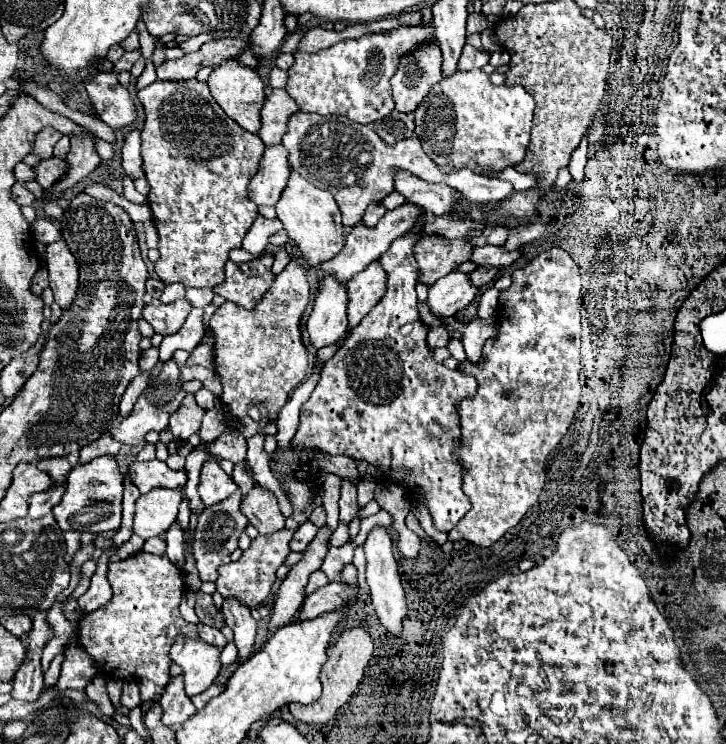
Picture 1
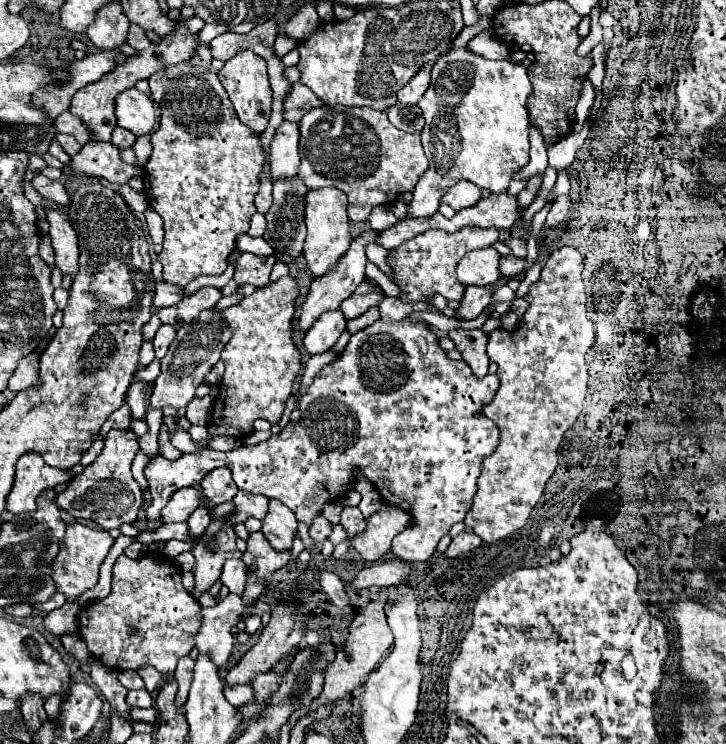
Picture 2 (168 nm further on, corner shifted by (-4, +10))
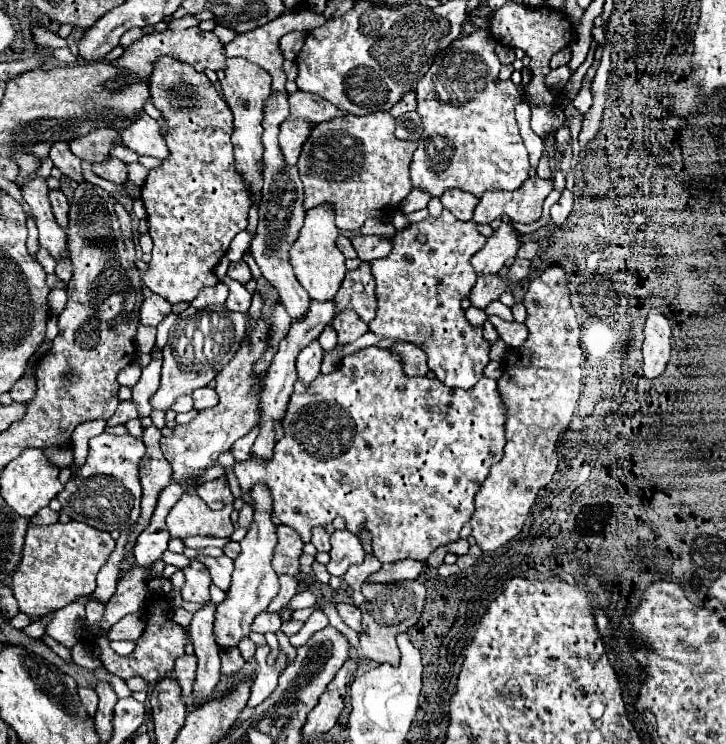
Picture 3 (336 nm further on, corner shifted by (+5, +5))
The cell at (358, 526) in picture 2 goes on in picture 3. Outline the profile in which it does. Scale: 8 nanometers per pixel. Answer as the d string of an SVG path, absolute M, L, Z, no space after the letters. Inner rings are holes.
M345 528L345 530L335 530L331 534L331 552L329 554L331 554L331 562L327 564L329 574L343 576L351 564L363 562L365 550L361 546L361 540Z

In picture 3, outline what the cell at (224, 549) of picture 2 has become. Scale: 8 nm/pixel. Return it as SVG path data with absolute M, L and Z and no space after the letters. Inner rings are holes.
M191 560L187 568L183 568L185 586L181 588L181 596L185 602L209 602L209 570L199 560Z

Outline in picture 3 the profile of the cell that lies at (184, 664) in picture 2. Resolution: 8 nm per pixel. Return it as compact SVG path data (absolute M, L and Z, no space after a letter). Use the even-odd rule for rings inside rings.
M191 654L191 656L181 656L177 658L175 662L175 678L181 686L181 696L183 698L189 698L191 694L191 678L195 678L195 666L197 666L197 658Z

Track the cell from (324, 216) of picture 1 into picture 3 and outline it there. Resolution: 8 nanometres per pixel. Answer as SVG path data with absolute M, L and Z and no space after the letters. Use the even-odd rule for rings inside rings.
M323 202L319 206L307 210L305 224L299 232L299 238L291 246L291 266L295 270L297 280L309 292L309 296L313 300L319 300L319 302L331 300L337 294L337 290L339 290L339 286L347 274L345 256L341 254L341 250L335 244L337 236L339 236L339 230L335 226L335 210L331 204Z

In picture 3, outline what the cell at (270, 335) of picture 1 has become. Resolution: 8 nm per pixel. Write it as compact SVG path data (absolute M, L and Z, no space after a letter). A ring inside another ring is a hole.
M259 316L257 320L247 318L247 334L239 350L235 352L233 360L215 376L219 404L209 410L201 410L189 424L177 424L173 436L161 438L161 450L173 466L173 480L191 480L193 476L199 476L207 466L213 466L221 452L229 452L237 438L245 436L253 426L259 424L259 398L263 378L257 378L253 366L267 352L269 340L271 328L263 316Z

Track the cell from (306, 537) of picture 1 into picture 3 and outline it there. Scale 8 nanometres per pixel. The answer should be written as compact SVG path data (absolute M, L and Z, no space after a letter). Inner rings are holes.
M313 528L311 530L311 544L317 548L317 552L329 552L329 534L325 532L325 528Z

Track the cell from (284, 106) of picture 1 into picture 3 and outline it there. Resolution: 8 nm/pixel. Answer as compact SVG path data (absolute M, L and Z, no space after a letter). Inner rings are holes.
M293 92L289 94L289 120L293 118L305 118L309 122L323 122L323 120L331 120L337 116L343 116L345 112L337 110L331 102L309 94L309 92Z

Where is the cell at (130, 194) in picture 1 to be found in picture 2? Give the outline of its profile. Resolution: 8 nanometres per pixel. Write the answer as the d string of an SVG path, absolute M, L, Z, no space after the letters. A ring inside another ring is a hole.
M140 137L136 143L134 143L134 153L136 153L136 159L140 163L146 163L150 153L152 153L152 143L150 143L150 137Z

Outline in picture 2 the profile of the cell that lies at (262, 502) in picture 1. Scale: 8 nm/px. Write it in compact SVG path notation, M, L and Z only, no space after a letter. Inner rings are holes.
M270 501L270 509L262 521L262 533L276 551L290 551L292 541L298 531L298 521L294 513L280 505L280 501Z

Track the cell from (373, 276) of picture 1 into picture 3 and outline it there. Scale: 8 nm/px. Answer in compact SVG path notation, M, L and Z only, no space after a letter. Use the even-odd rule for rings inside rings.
M341 310L333 318L331 326L339 334L339 342L341 344L351 344L351 342L355 342L359 336L363 336L369 330L367 324L359 320L359 316L355 314L355 310Z

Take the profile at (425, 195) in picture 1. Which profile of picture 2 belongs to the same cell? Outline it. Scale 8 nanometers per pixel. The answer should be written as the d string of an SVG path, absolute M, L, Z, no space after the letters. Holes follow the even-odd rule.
M458 181L458 185L448 189L442 203L450 205L454 211L460 211L460 209L476 205L480 201L480 197L482 197L482 191L476 185L468 183L468 181Z

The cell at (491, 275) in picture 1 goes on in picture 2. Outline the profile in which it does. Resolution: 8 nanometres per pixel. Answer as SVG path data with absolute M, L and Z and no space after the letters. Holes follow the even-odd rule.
M514 255L500 259L500 273L506 279L518 277L524 269L526 269L526 259L520 259L520 257L514 257Z

